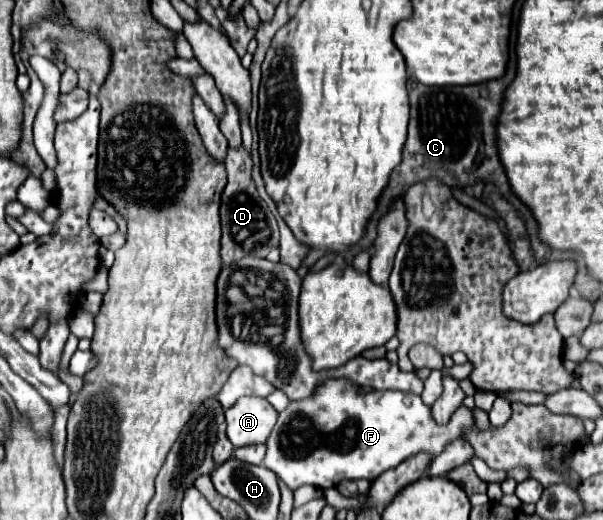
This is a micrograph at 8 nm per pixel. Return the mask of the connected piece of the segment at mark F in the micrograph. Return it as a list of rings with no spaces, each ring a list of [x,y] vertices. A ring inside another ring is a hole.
[[[326,379],[326,381],[322,381],[322,383],[316,387],[316,391],[314,391],[308,399],[290,401],[290,405],[278,415],[278,421],[276,421],[276,425],[274,425],[274,429],[272,429],[270,437],[268,437],[268,441],[266,441],[266,455],[264,455],[264,461],[262,461],[264,467],[268,467],[270,471],[274,471],[292,491],[296,491],[300,485],[314,485],[314,487],[320,487],[320,489],[328,489],[328,487],[336,487],[336,485],[338,485],[340,481],[344,481],[344,479],[368,479],[368,481],[374,481],[378,475],[382,475],[384,471],[388,471],[388,469],[392,469],[392,467],[396,467],[396,465],[400,465],[404,459],[408,459],[410,455],[414,455],[414,453],[418,453],[418,451],[426,451],[426,453],[432,453],[432,455],[442,453],[442,449],[444,449],[448,443],[460,439],[460,437],[464,435],[464,431],[468,431],[470,427],[474,427],[474,415],[472,415],[472,409],[468,409],[468,407],[458,407],[458,409],[454,411],[452,419],[450,419],[446,425],[438,425],[438,423],[432,419],[432,415],[430,415],[430,407],[424,405],[422,399],[420,399],[418,395],[414,395],[414,393],[402,393],[402,391],[372,391],[372,393],[360,393],[360,391],[362,391],[360,385],[356,385],[356,383],[350,381],[350,379]]]

